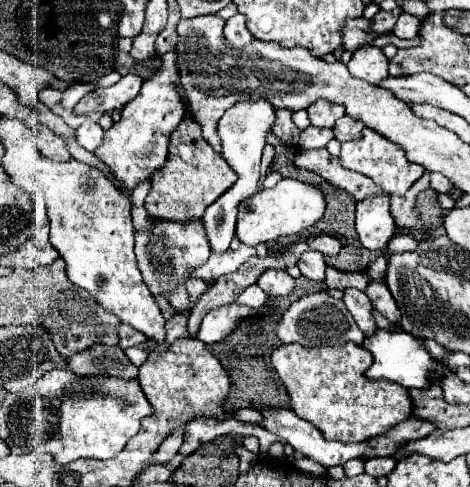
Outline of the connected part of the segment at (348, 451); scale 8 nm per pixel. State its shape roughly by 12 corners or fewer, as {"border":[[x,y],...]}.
{"border":[[291,409],[263,411],[263,427],[325,465],[365,457],[367,441],[341,443]]}

